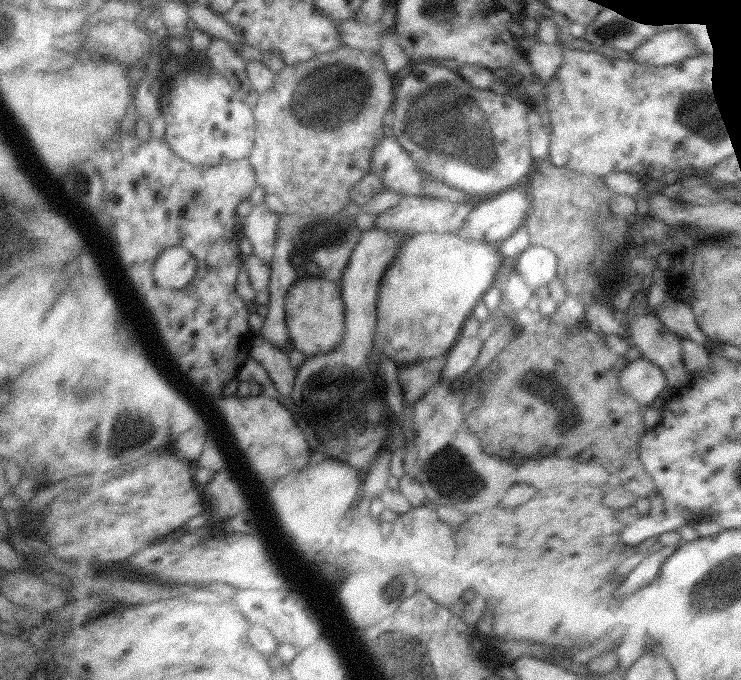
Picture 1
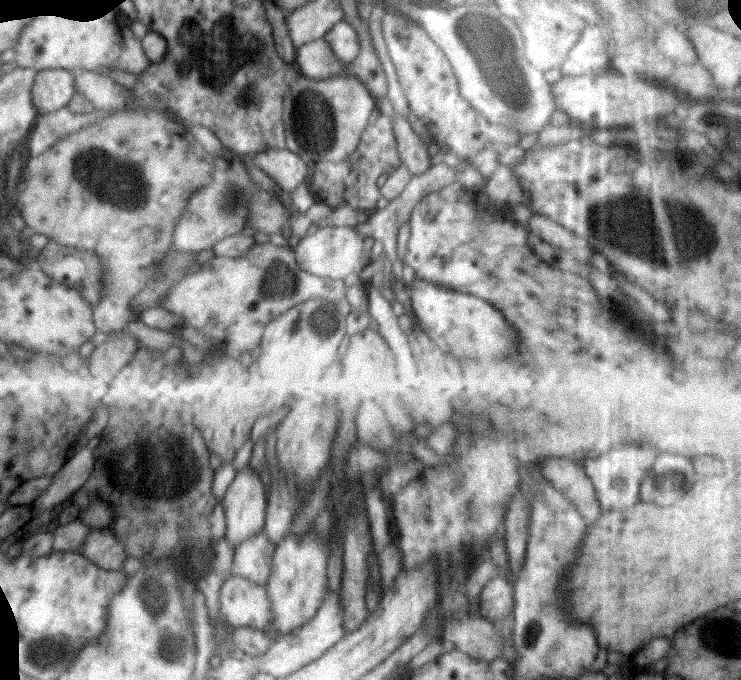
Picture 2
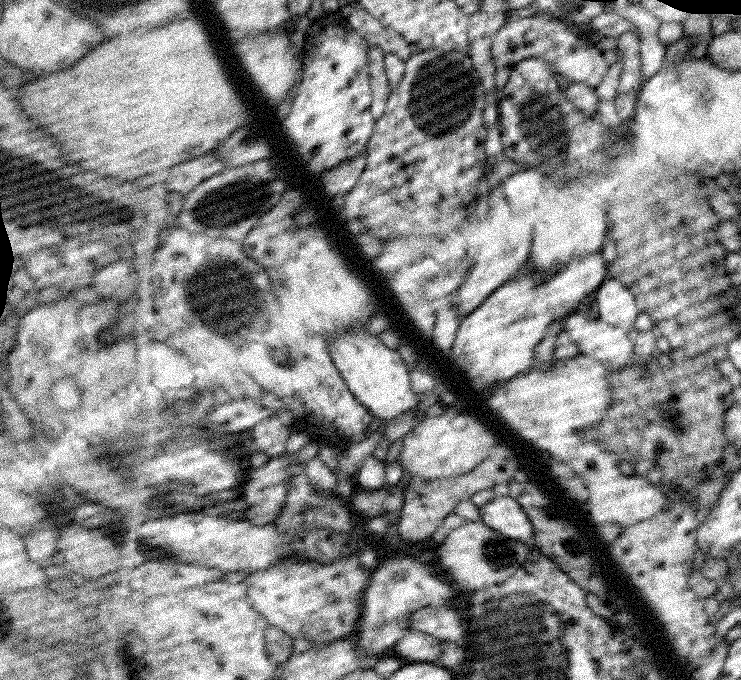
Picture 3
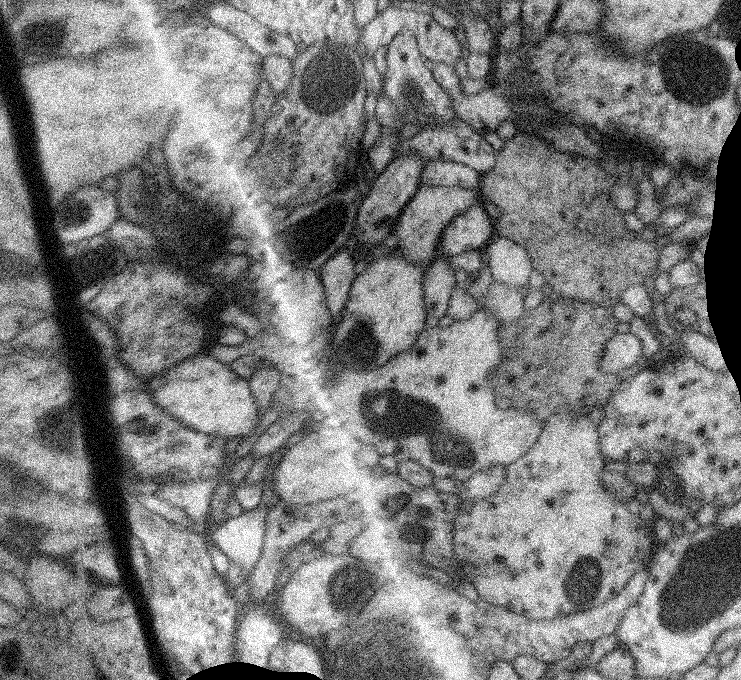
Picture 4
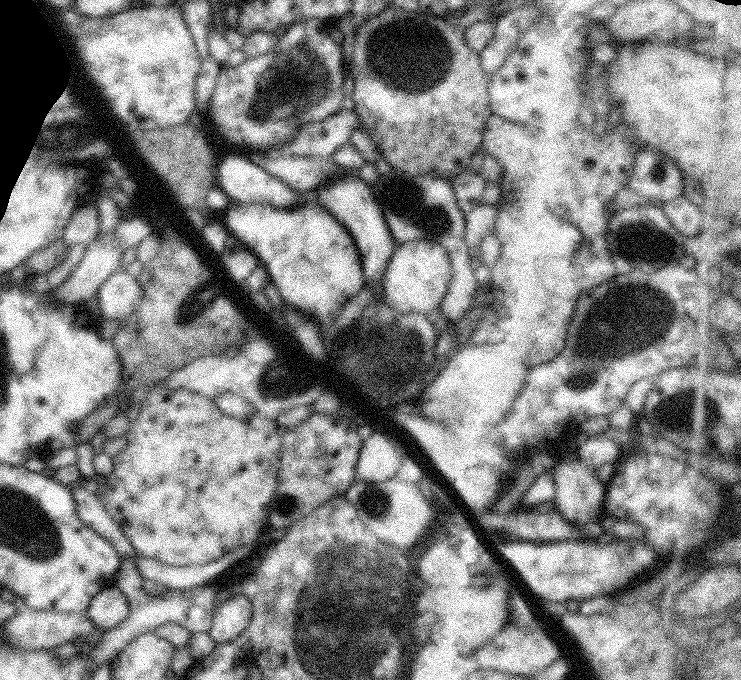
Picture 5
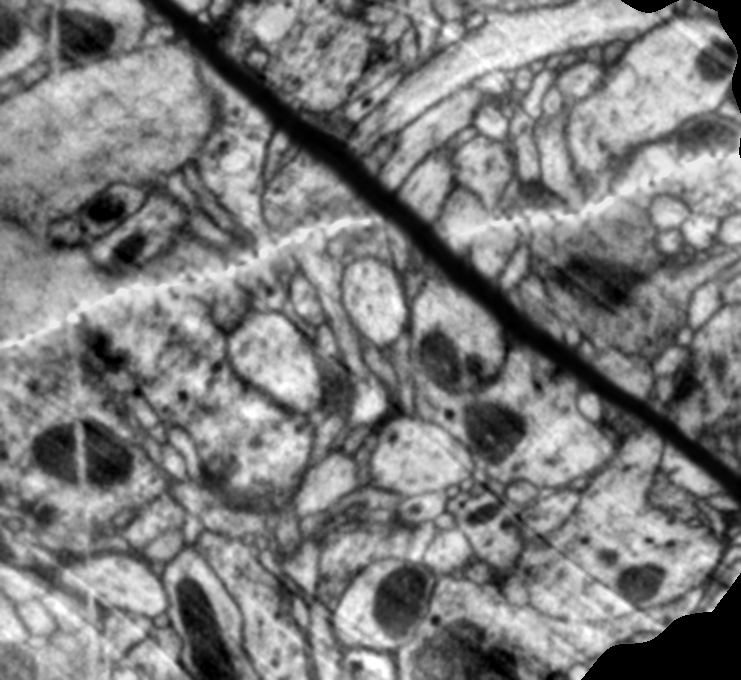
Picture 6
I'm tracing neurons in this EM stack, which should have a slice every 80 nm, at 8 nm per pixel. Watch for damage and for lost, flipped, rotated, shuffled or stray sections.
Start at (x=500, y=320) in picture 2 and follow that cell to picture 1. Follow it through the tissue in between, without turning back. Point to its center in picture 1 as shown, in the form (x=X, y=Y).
(x=259, y=438)

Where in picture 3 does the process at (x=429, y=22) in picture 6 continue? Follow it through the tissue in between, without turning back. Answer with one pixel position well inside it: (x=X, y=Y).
(x=537, y=124)

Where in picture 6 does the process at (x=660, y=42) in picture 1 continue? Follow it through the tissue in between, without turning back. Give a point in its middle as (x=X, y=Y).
(x=584, y=80)

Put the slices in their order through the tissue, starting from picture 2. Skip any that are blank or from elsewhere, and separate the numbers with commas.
2, 6, 4, 3, 5, 1

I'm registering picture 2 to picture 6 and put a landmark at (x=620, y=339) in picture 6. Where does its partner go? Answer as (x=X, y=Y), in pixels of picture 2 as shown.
(x=149, y=425)

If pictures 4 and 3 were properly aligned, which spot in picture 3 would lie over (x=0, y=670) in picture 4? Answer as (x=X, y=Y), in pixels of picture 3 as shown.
(x=24, y=635)

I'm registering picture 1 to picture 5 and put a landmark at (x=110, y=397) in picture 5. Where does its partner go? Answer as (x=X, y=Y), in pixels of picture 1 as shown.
(x=639, y=473)

